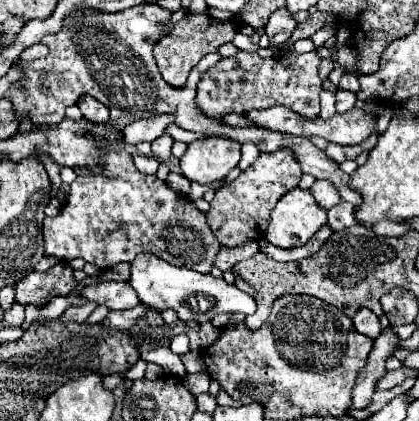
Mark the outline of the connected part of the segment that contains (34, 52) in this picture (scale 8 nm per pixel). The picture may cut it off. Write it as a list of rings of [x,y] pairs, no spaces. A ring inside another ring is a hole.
[[[33,44],[33,46],[25,48],[25,52],[21,52],[23,60],[37,60],[37,58],[45,58],[45,56],[47,56],[45,44]]]

